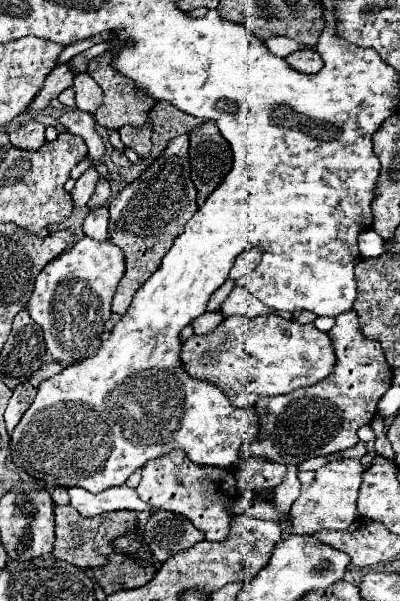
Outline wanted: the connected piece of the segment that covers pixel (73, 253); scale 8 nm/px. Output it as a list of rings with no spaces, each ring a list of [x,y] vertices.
[[[82,238],[38,274],[28,310],[44,328],[44,342],[52,360],[66,368],[92,356],[102,346],[104,324],[110,320],[110,302],[122,276],[124,254],[120,248],[110,240],[96,242],[92,238]]]

